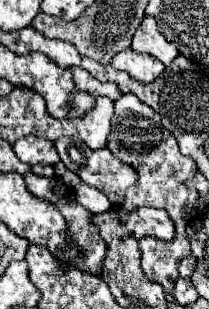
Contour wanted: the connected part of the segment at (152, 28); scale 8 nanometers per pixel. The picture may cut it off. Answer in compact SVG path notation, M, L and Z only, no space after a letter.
M143 16L139 28L133 36L131 48L137 52L145 52L145 54L155 56L165 66L169 66L175 60L175 56L179 54L177 48L171 42L167 42L163 38L163 34L157 30L157 20L151 16Z

